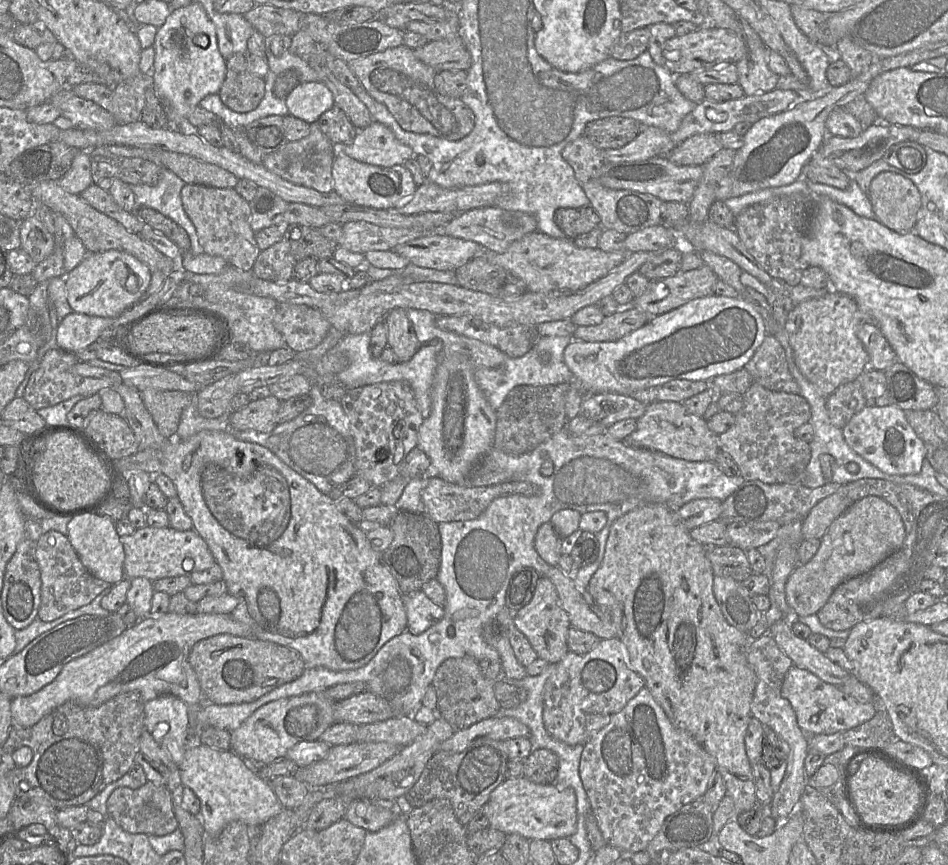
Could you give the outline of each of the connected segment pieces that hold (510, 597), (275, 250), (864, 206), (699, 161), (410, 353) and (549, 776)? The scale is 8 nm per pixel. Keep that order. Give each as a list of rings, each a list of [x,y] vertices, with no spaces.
[[[523,567],[512,575],[505,598],[505,605],[512,613],[530,602],[541,577],[532,567]]]
[[[286,235],[277,243],[261,250],[251,271],[267,281],[288,281],[293,278],[295,261]]]
[[[851,178],[850,184],[846,189],[839,189],[817,182],[808,183],[814,197],[827,196],[847,206],[859,216],[876,218],[869,197],[861,190],[854,178]]]
[[[696,134],[677,145],[667,158],[676,165],[697,166],[705,164],[722,149],[717,134]]]
[[[395,308],[384,318],[388,331],[388,346],[395,352],[398,363],[409,361],[419,349],[407,309]]]
[[[547,749],[531,752],[524,761],[523,777],[540,785],[553,784],[559,770],[557,755]]]

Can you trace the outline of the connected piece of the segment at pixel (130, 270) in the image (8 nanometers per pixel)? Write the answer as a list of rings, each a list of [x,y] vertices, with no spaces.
[[[110,249],[88,252],[82,261],[65,276],[66,295],[72,311],[99,317],[116,317],[147,291],[150,268],[125,251]]]

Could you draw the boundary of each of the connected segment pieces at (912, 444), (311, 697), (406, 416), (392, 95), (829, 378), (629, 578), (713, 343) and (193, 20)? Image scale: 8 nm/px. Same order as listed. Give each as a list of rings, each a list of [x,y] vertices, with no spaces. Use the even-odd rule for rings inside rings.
[[[894,404],[882,407],[866,405],[845,425],[843,436],[856,453],[886,474],[916,475],[926,457],[925,442],[908,423],[906,411]]]
[[[324,691],[270,702],[257,709],[239,728],[230,732],[231,751],[258,765],[267,765],[286,757],[288,750],[301,742],[315,742],[335,723],[334,705]]]
[[[406,381],[380,382],[346,390],[340,404],[350,422],[356,460],[355,475],[381,487],[398,476],[401,463],[417,446],[418,431],[424,421],[412,388]]]
[[[400,45],[348,63],[360,85],[376,101],[384,104],[405,131],[431,134],[458,141],[475,125],[473,111],[461,101],[440,94],[434,86],[435,69],[423,63],[413,49]]]
[[[832,289],[822,297],[800,302],[788,315],[785,331],[793,350],[795,364],[824,397],[829,397],[841,385],[857,379],[869,368],[869,355],[857,335],[861,322],[856,301],[851,296]]]
[[[646,504],[621,516],[611,525],[603,560],[590,579],[587,590],[594,601],[610,614],[616,628],[616,637],[623,644],[630,668],[645,680],[645,686],[664,709],[671,722],[680,730],[690,734],[715,759],[716,769],[724,779],[727,795],[734,801],[737,812],[744,812],[751,810],[757,803],[755,778],[745,745],[748,725],[753,717],[751,704],[757,685],[757,676],[747,660],[751,642],[749,633],[742,632],[727,622],[714,596],[714,573],[706,552],[707,548],[691,537],[690,531],[677,520],[674,511],[663,504]]]
[[[715,294],[697,298],[667,313],[652,317],[641,328],[617,341],[585,342],[572,340],[564,351],[564,361],[574,375],[574,383],[586,395],[596,393],[632,393],[676,379],[711,381],[745,367],[768,334],[762,316],[743,297]]]
[[[192,1],[188,6],[173,10],[154,41],[155,58],[152,69],[154,89],[159,99],[171,108],[171,125],[189,129],[187,117],[210,94],[218,94],[225,80],[227,66],[219,48],[214,23],[203,6]]]

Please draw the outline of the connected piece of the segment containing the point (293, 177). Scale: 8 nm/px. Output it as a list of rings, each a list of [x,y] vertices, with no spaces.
[[[318,123],[310,124],[309,134],[295,142],[287,142],[275,152],[263,155],[262,165],[281,178],[320,192],[334,190],[332,165],[338,147],[321,131]]]

